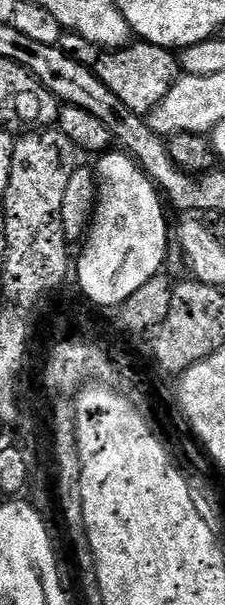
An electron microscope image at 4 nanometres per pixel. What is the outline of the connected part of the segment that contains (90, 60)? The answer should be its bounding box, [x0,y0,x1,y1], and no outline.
[59,33,179,116]

